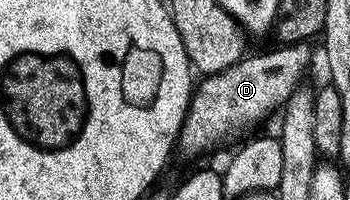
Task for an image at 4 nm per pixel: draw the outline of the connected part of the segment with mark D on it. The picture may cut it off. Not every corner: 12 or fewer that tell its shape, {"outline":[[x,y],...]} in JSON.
{"outline":[[307,43],[195,85],[175,151],[212,152],[301,87]]}

